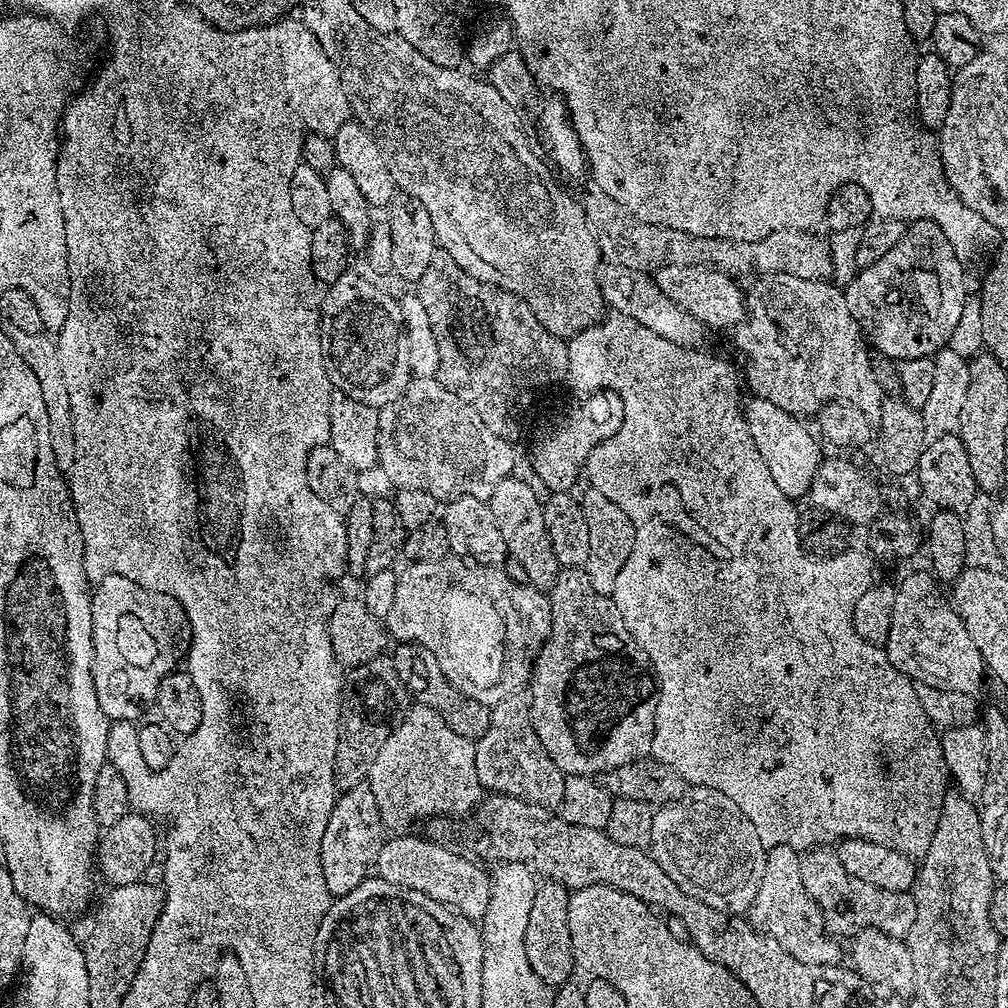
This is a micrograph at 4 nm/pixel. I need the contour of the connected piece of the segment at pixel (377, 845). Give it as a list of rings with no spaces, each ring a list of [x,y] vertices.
[[[348,790],[348,793],[337,795],[336,804],[332,807],[330,818],[326,822],[326,834],[322,834],[322,850],[320,857],[324,863],[324,877],[329,892],[333,897],[343,898],[350,890],[354,890],[363,880],[369,879],[370,873],[375,869],[378,862],[378,854],[386,847],[384,840],[384,827],[386,821],[380,812],[380,803],[375,795],[363,796],[360,790]]]

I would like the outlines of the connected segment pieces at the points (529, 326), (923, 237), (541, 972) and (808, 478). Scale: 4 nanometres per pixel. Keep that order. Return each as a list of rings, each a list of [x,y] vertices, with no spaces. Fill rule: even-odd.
[[[446,254],[436,255],[434,262],[426,266],[426,274],[422,274],[418,288],[422,307],[430,318],[430,326],[438,342],[440,365],[435,379],[446,386],[450,394],[458,394],[462,402],[474,406],[476,417],[485,428],[498,434],[498,438],[516,442],[524,428],[524,415],[532,399],[543,388],[569,379],[568,340],[550,334],[550,330],[538,322],[534,310],[522,302],[522,298],[466,274],[466,270],[462,270],[462,266],[458,266],[458,262]]]
[[[932,220],[911,221],[894,247],[882,254],[878,262],[859,269],[847,285],[848,305],[850,314],[856,319],[856,327],[867,339],[868,336],[872,339],[873,349],[876,347],[882,355],[889,356],[892,362],[923,356],[935,357],[947,345],[958,318],[966,312],[966,308],[960,305],[962,286],[959,277],[962,268],[962,261],[954,255],[954,246],[950,246],[940,226]]]
[[[537,883],[536,893],[530,902],[530,918],[526,918],[524,945],[530,966],[544,984],[559,986],[573,979],[572,968],[575,969],[577,963],[570,942],[570,892],[563,884]]]
[[[757,394],[753,400],[745,399],[742,411],[746,426],[750,430],[750,438],[754,438],[754,446],[758,454],[762,454],[762,462],[766,462],[766,470],[770,470],[778,490],[782,490],[782,494],[789,496],[793,502],[799,501],[799,496],[807,497],[814,482],[814,474],[822,459],[814,432],[812,437],[811,430],[804,425],[807,423],[801,417],[782,410],[782,406],[760,394]]]

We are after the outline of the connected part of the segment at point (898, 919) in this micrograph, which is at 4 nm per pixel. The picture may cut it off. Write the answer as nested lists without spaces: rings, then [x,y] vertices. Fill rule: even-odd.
[[[824,846],[807,849],[800,857],[800,865],[802,886],[806,886],[806,894],[810,894],[810,898],[818,906],[829,936],[855,938],[859,932],[871,928],[877,928],[882,934],[893,936],[895,940],[904,940],[910,934],[916,913],[916,898],[912,892],[878,890],[878,886],[870,886],[870,882],[854,878],[854,874],[849,874],[842,862],[838,862],[835,851]]]

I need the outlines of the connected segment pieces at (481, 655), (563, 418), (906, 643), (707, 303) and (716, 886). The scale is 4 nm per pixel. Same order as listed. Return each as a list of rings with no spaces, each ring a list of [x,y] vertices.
[[[449,558],[438,562],[426,562],[425,564],[407,565],[404,576],[396,581],[396,593],[394,594],[394,606],[390,606],[390,614],[386,618],[386,627],[393,637],[400,640],[417,640],[419,647],[425,652],[433,652],[438,658],[438,666],[448,675],[456,687],[461,688],[470,698],[478,702],[495,706],[504,700],[513,699],[520,687],[527,685],[532,678],[532,666],[536,663],[536,657],[540,655],[540,648],[544,641],[548,639],[548,634],[552,630],[552,602],[551,599],[541,589],[532,587],[531,584],[519,584],[508,577],[507,572],[500,566],[489,566],[483,562],[469,562],[464,558]]]
[[[596,390],[585,395],[581,404],[565,410],[561,416],[552,420],[552,425],[532,444],[531,471],[546,482],[551,492],[567,492],[575,489],[576,479],[581,479],[585,471],[590,454],[602,442],[606,442],[618,430],[624,421],[624,407],[622,398],[617,392]]]
[[[931,571],[908,572],[901,578],[900,584],[895,585],[896,597],[894,598],[892,617],[888,640],[882,645],[888,661],[903,675],[916,684],[925,684],[928,687],[937,687],[938,690],[961,691],[962,694],[973,695],[978,693],[984,684],[986,669],[984,659],[974,646],[974,638],[970,638],[970,630],[962,622],[962,618],[952,607],[949,597],[940,588]]]
[[[662,266],[662,270],[654,273],[656,285],[686,314],[694,314],[705,329],[729,328],[735,329],[746,319],[746,292],[739,288],[737,281],[718,270],[702,270],[702,266]]]
[[[701,784],[689,787],[682,798],[669,804],[659,805],[654,811],[654,830],[650,830],[650,851],[652,857],[698,902],[706,902],[706,906],[714,906],[714,910],[733,914],[747,913],[754,902],[754,894],[758,894],[758,882],[762,882],[762,870],[766,866],[764,853],[766,845],[758,838],[758,830],[754,830],[754,822],[738,810],[722,790],[707,788]]]

